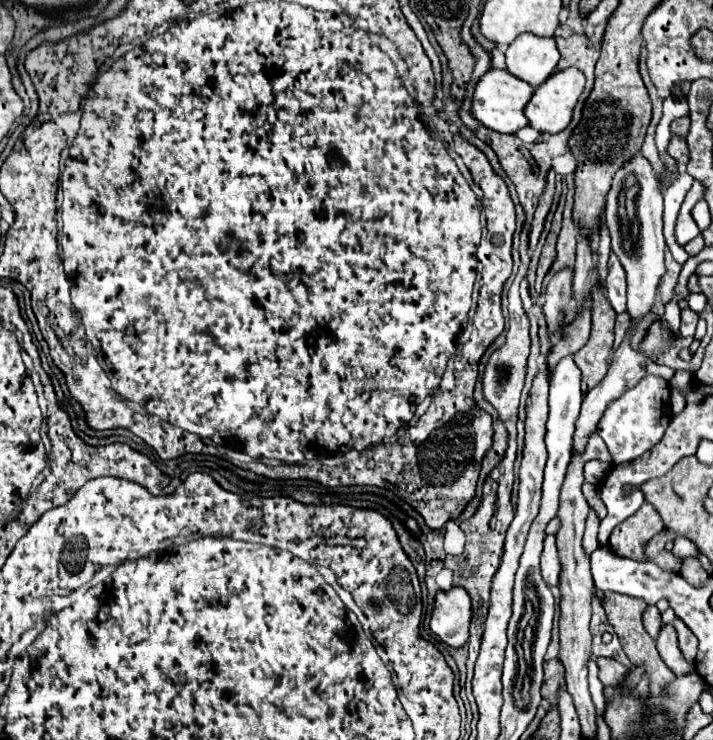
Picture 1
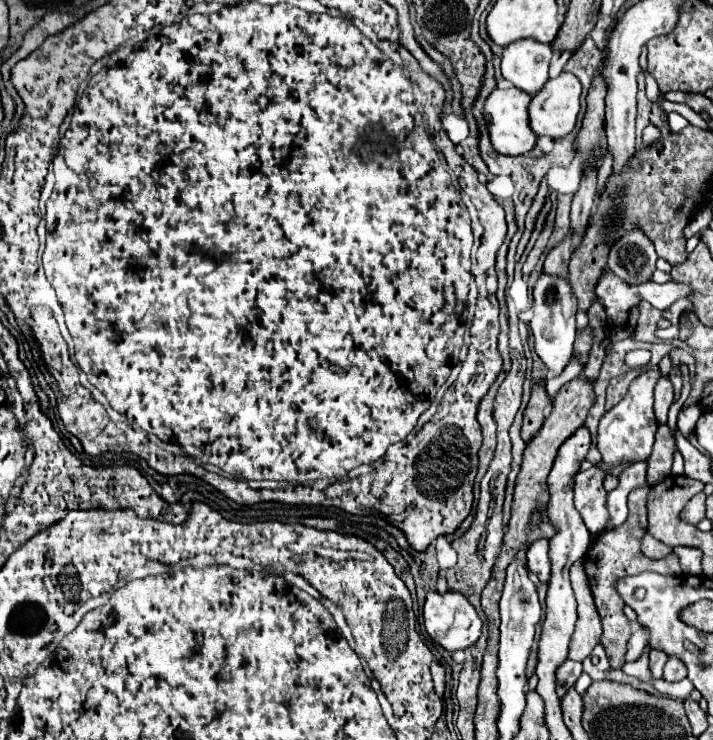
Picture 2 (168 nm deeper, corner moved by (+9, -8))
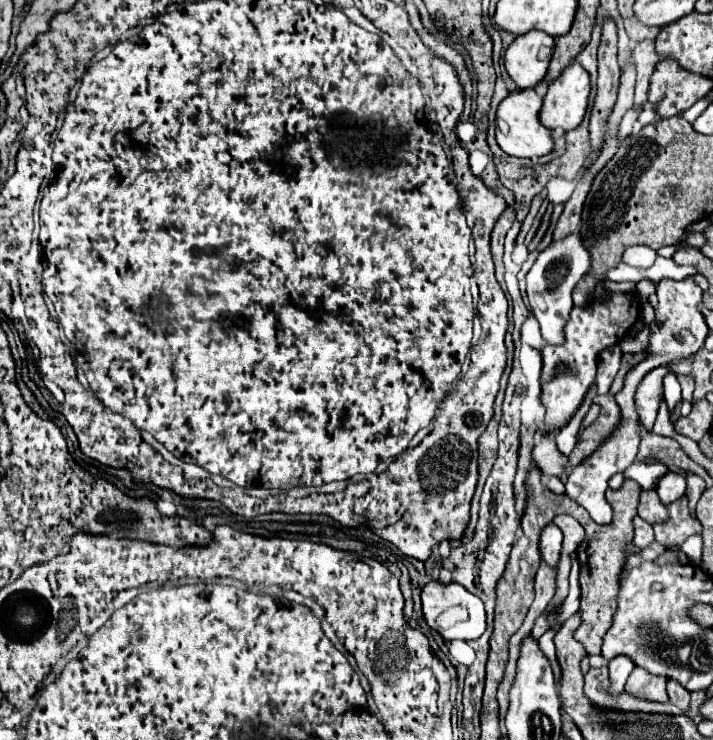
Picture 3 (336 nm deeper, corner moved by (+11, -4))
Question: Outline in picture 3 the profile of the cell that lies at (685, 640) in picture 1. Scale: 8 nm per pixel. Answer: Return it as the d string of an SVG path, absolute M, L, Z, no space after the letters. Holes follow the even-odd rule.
M674 680L668 682L668 696L670 696L670 702L676 704L682 712L690 708L690 692L686 688L680 688L680 684L676 684Z

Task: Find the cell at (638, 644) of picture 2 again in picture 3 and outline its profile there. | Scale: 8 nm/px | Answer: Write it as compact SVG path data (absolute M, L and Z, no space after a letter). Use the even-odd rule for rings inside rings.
M618 656L616 660L612 660L608 664L608 674L610 674L610 686L608 686L608 692L612 696L618 696L624 692L624 684L632 672L634 664L632 660L628 660L626 656Z

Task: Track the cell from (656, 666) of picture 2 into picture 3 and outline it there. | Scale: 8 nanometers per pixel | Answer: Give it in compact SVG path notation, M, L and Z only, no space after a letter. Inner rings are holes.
M634 668L626 682L626 692L650 702L668 702L666 680L660 680L658 676L648 676L648 672L644 672L642 668Z

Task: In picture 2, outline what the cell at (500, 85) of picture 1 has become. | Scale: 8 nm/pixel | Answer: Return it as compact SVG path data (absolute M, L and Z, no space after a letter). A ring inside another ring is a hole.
M508 88L508 90L492 90L492 94L484 102L484 118L488 124L488 134L492 140L492 146L496 152L506 154L506 156L518 156L526 154L534 148L536 144L536 134L528 126L528 104L530 104L530 94L522 92L518 88Z

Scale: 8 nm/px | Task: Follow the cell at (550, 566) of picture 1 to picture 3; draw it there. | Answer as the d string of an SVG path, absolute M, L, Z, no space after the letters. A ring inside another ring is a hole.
M548 524L540 534L540 554L550 566L556 566L560 560L562 538L562 530L556 524Z

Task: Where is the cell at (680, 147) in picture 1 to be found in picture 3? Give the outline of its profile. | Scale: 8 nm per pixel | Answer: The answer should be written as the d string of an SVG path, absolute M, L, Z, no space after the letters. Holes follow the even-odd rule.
M646 102L646 106L644 106L644 110L642 110L642 114L640 114L640 124L642 126L648 126L648 124L652 124L652 122L656 122L660 116L656 114L656 110L654 110L654 106L650 104L650 102Z

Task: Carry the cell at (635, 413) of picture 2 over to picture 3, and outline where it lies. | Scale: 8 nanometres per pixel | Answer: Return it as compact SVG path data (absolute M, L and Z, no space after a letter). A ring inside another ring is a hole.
M660 366L652 370L636 390L636 410L640 422L646 430L652 430L660 402L664 400L664 376L670 372L668 366Z

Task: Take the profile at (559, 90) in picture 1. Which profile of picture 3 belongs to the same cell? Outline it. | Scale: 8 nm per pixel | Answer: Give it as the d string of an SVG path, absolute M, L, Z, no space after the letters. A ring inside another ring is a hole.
M574 62L548 86L540 120L546 128L574 130L584 120L590 98L590 74Z

